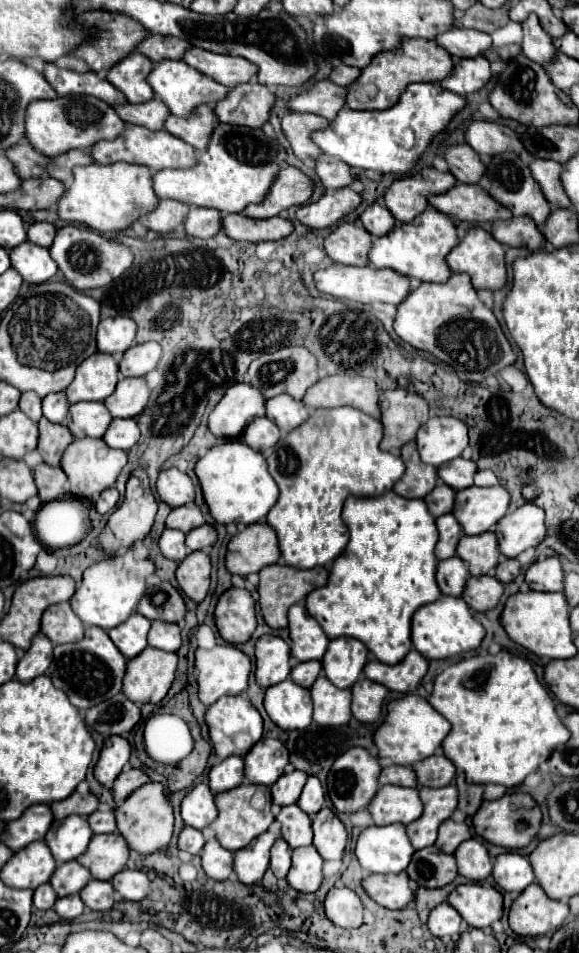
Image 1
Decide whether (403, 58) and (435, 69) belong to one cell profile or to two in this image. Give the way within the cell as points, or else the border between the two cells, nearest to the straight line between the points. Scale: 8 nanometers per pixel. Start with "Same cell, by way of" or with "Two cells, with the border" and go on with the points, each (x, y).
Same cell, by way of (423, 65)

